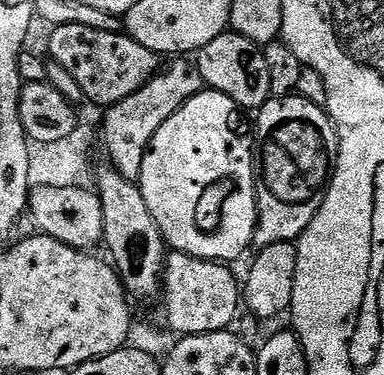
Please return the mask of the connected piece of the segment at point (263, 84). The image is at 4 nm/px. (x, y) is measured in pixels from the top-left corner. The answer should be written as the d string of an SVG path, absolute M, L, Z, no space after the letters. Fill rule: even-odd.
M225 33L209 41L209 45L205 45L197 53L197 66L204 84L210 90L225 93L225 97L229 97L244 112L254 112L272 98L269 67L265 65L263 47L245 37Z

